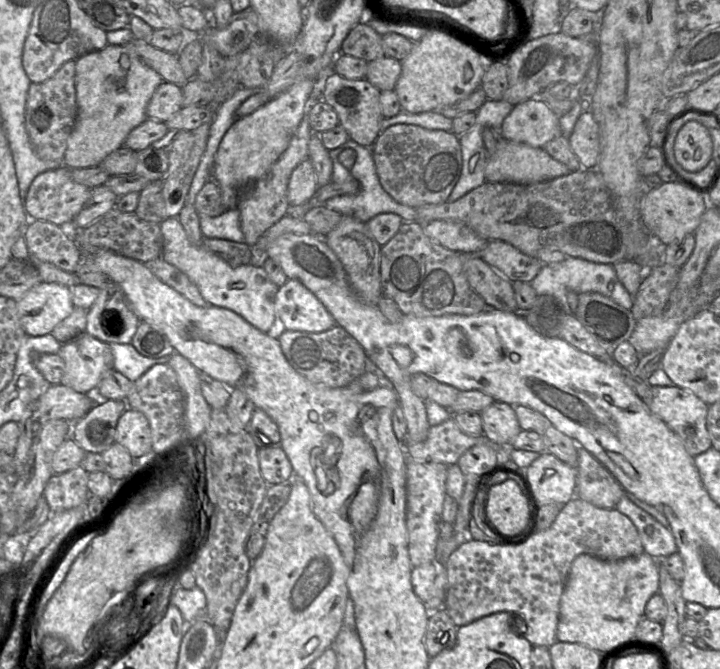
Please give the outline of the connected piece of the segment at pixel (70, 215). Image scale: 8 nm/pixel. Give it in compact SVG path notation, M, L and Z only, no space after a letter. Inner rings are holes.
M62 167L45 171L32 181L25 199L25 211L30 220L44 220L67 228L87 203L91 189L75 182L70 175L70 168Z

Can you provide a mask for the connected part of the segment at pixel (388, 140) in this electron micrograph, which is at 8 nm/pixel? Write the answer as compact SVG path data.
M398 124L381 132L370 148L383 189L398 203L418 208L442 204L457 184L463 166L459 137L453 132Z

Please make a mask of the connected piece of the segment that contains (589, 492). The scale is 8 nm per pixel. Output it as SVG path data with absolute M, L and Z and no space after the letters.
M578 447L578 476L575 496L592 505L612 509L626 491L588 450Z

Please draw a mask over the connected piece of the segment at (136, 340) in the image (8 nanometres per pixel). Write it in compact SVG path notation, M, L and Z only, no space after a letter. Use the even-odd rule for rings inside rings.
M145 321L138 324L131 344L141 355L148 358L171 356L174 353L167 336Z

